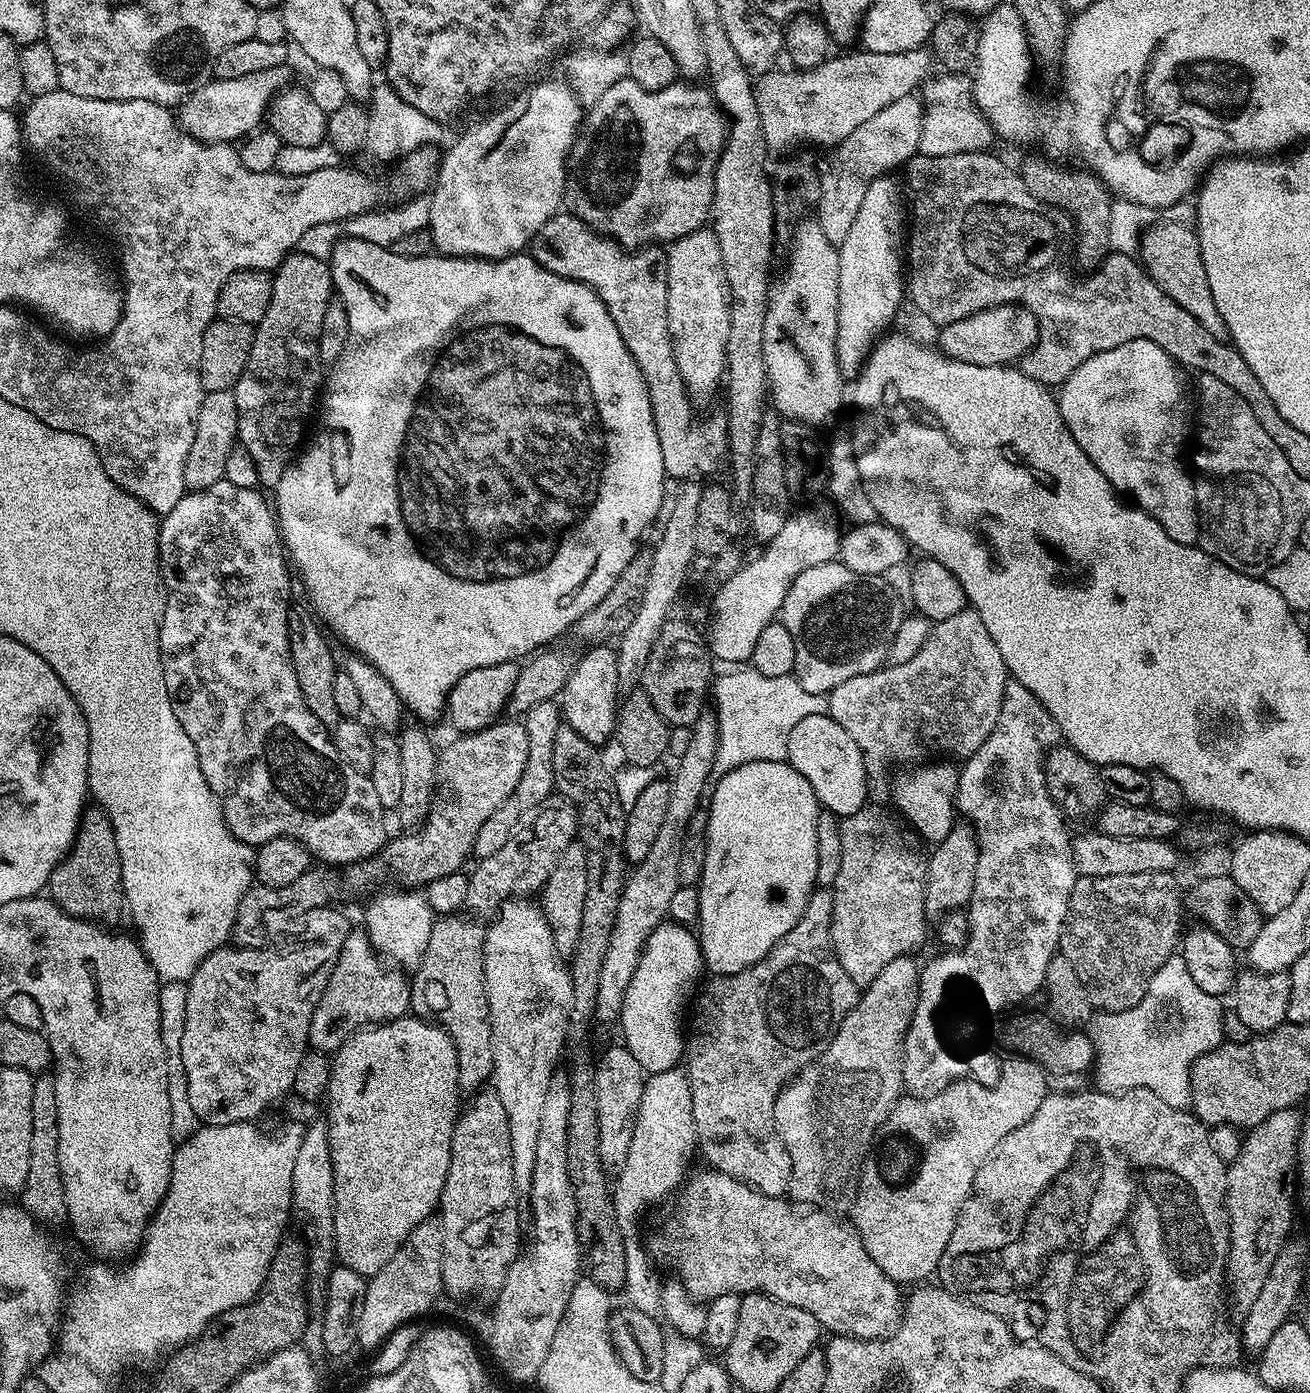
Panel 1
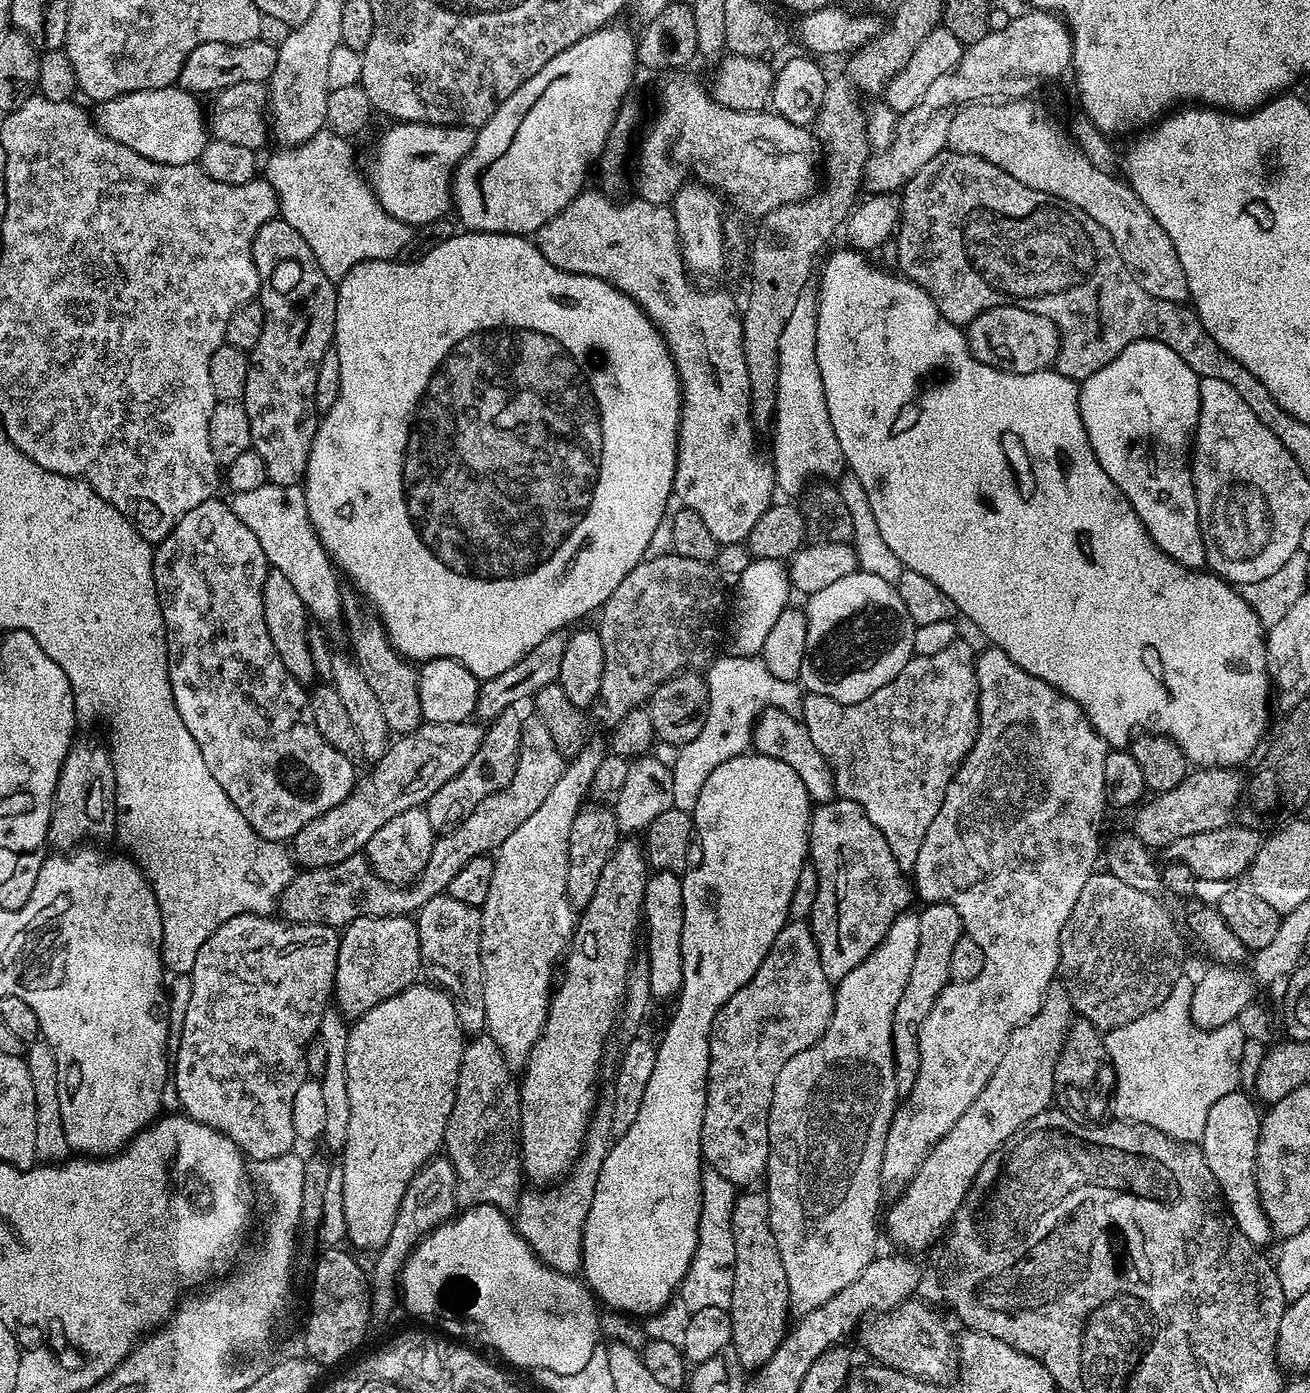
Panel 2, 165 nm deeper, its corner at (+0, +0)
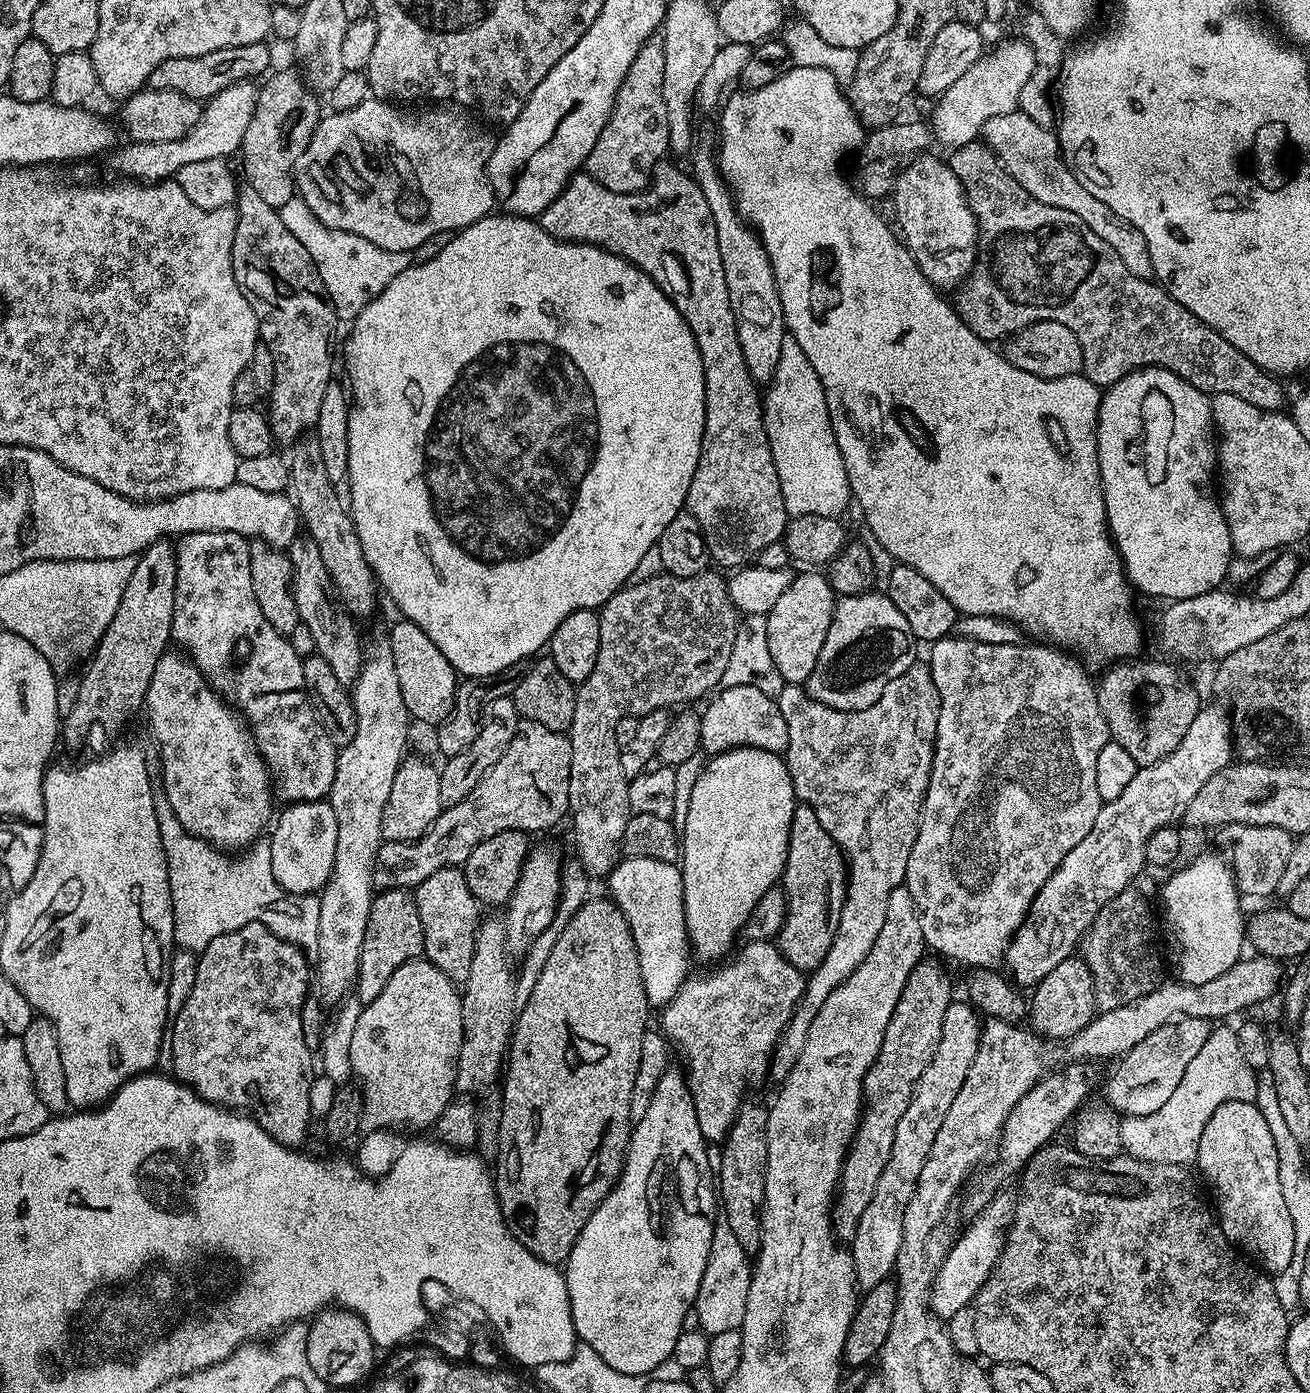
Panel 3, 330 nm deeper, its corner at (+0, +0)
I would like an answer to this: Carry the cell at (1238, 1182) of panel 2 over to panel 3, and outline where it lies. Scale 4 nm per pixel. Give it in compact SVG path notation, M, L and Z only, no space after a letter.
M1226 1102L1218 1106L1206 1122L1206 1130L1202 1130L1195 1163L1216 1187L1214 1208L1227 1240L1249 1257L1257 1256L1265 1273L1286 1270L1290 1258L1294 1258L1294 1222L1290 1222L1290 1210L1286 1210L1278 1182L1273 1135L1256 1103Z

